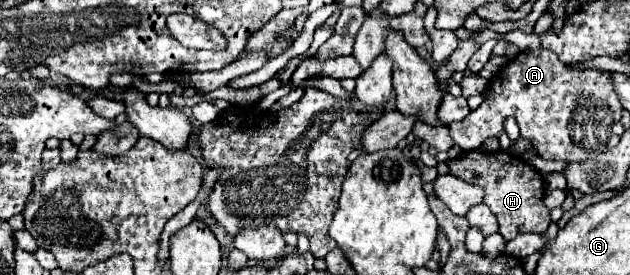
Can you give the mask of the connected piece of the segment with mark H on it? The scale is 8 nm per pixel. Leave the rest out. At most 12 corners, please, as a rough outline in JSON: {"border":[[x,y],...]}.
{"border":[[468,152],[450,174],[484,188],[504,240],[544,234],[544,180],[508,152]]}

